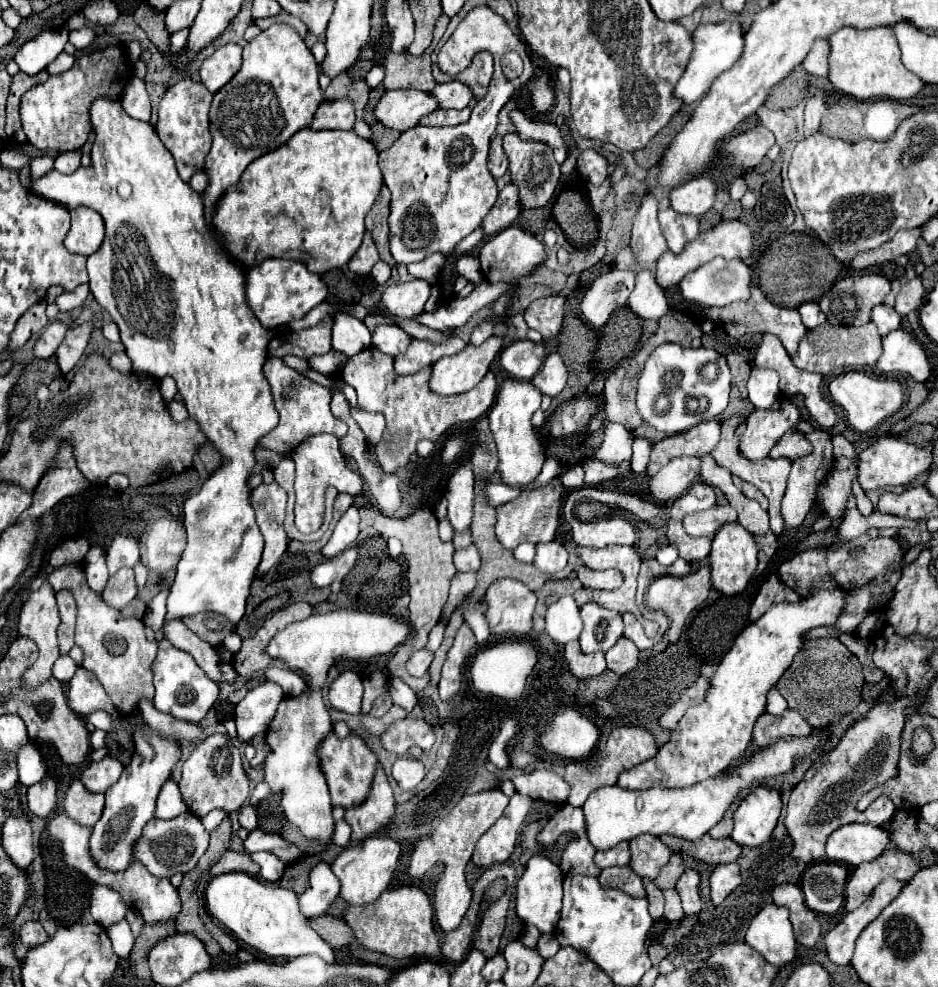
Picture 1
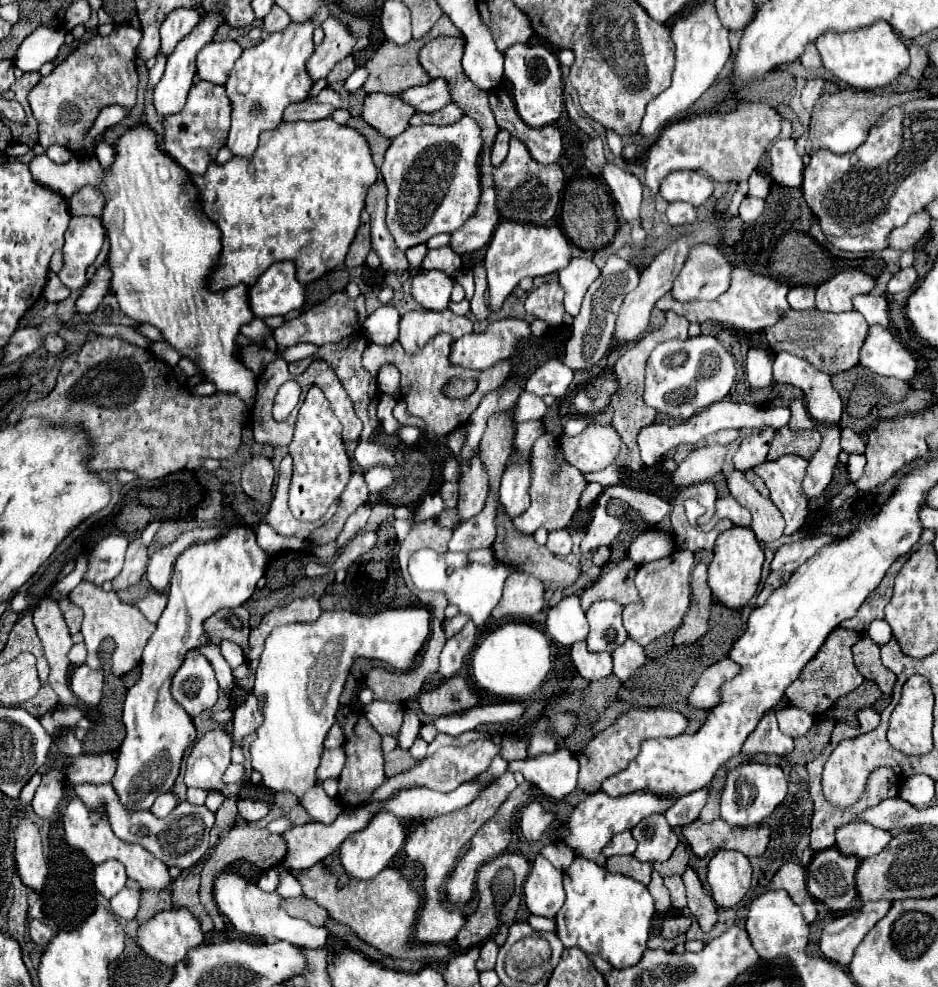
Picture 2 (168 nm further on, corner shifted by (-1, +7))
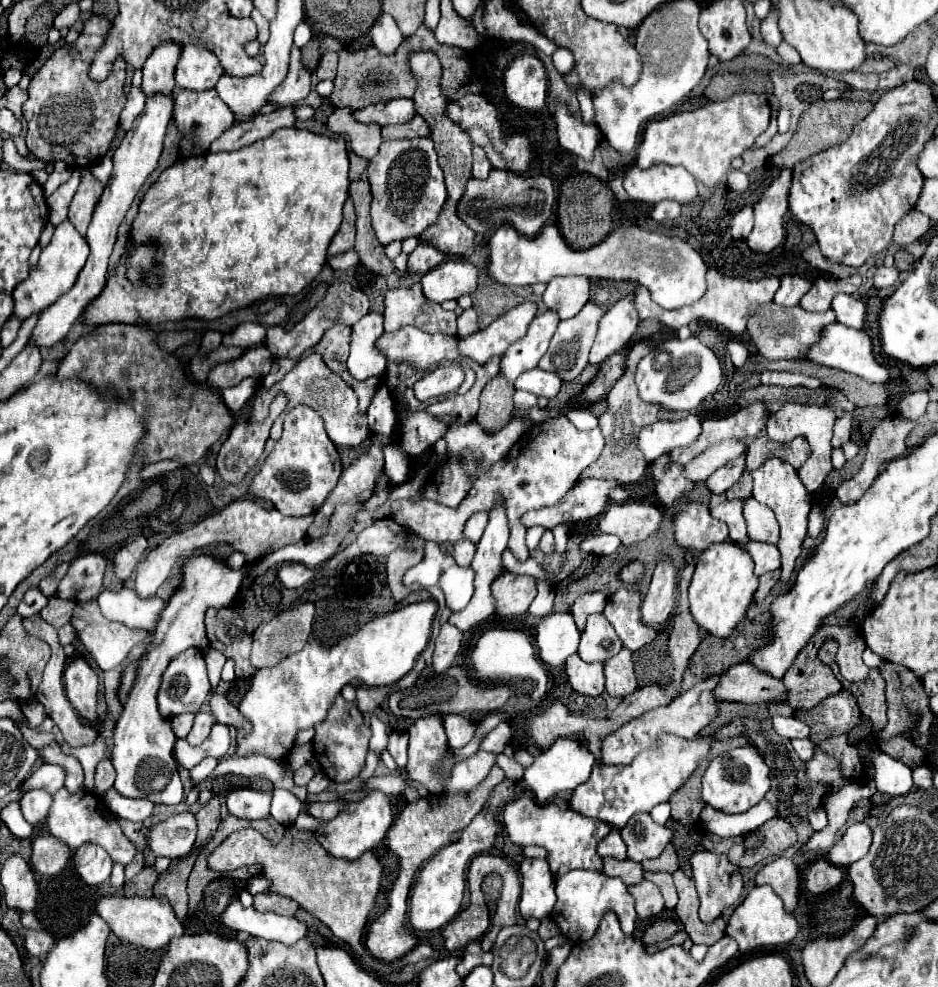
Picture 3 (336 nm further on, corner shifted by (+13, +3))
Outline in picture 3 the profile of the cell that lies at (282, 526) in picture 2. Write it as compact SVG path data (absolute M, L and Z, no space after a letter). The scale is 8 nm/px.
M253 499L232 501L228 507L224 507L216 515L206 517L204 521L196 523L192 529L180 531L180 533L168 537L162 545L154 547L146 555L146 559L142 559L138 563L138 569L136 569L136 593L140 597L154 597L156 589L166 581L166 577L170 575L170 571L178 565L178 561L182 557L186 557L192 551L196 551L200 547L206 547L210 543L226 541L226 543L234 545L236 551L246 553L246 563L254 563L260 557L264 557L264 555L268 555L268 553L272 553L276 549L282 549L286 545L292 545L292 543L304 539L307 530L314 522L314 514L298 517L298 521L296 521L292 517L284 517L280 511L274 511L274 509L266 511L260 503L251 500Z

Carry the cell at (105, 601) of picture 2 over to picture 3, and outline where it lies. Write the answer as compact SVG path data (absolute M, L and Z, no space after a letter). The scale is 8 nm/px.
M96 599L86 601L86 603L76 603L72 619L70 619L70 625L74 627L76 637L82 641L82 645L86 647L86 651L96 659L96 663L98 663L98 667L102 671L110 671L116 665L120 665L126 659L126 655L132 651L132 647L138 645L138 643L142 643L148 637L146 629L130 629L124 623L108 621L100 613L100 607L98 607Z

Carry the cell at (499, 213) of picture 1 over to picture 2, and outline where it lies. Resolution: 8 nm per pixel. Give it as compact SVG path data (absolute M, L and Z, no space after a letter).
M484 187L480 195L480 207L476 213L458 229L450 235L450 249L456 251L458 255L472 253L484 245L488 245L496 225L500 223L496 205L494 205L496 193L492 187Z

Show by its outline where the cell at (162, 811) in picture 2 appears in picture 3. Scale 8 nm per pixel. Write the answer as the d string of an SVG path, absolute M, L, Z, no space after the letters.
M110 789L104 795L104 803L106 803L106 807L114 815L124 817L128 821L138 821L138 823L144 823L152 815L152 811L154 811L154 803L150 803L146 799L128 799L128 797L122 797L114 789Z

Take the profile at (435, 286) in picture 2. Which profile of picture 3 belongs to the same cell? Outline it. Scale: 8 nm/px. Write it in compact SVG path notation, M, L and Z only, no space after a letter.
M442 263L420 279L422 293L428 301L442 303L470 293L478 283L480 269L470 263Z

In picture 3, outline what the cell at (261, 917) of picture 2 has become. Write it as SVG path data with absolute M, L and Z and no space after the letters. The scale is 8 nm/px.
M232 901L220 915L220 923L244 931L252 937L266 941L280 941L284 945L294 945L306 937L306 925L296 917L284 917L276 913L260 913L252 907L242 907L240 901Z

